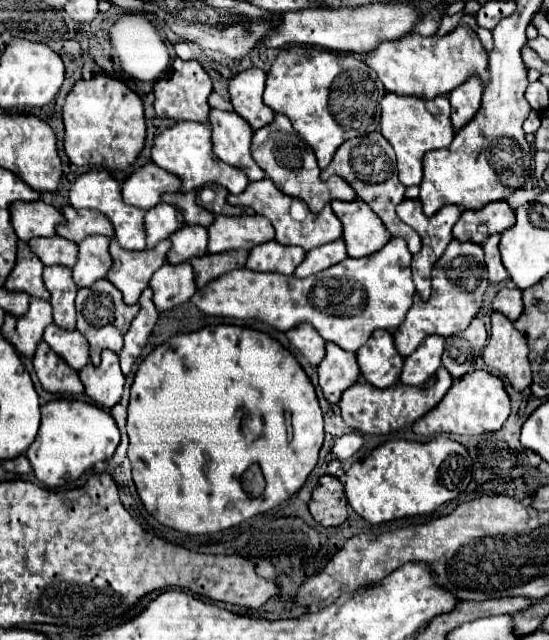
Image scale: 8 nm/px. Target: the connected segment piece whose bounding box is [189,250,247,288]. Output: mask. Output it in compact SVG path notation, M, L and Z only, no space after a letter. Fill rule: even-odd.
M227 250L223 254L207 254L201 258L189 260L195 270L195 282L197 288L203 288L217 276L231 272L235 268L243 268L247 260L247 250Z

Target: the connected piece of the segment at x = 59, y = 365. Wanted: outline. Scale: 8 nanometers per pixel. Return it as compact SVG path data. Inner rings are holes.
M39 342L35 358L35 372L47 392L69 392L81 394L83 384L77 370L73 370L59 354L55 354L47 342Z

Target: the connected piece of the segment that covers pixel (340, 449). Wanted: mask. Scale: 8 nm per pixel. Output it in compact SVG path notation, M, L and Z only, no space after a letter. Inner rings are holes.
M349 432L349 434L343 434L341 438L335 440L333 454L339 460L345 460L345 458L351 458L361 446L363 446L363 436L357 434L357 432Z

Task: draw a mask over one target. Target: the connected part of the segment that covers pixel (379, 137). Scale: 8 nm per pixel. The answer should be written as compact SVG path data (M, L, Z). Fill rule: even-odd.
M371 132L367 136L359 136L359 138L351 138L347 142L343 142L339 146L339 150L335 152L331 164L321 172L321 180L327 180L333 174L341 176L355 190L357 198L375 210L375 214L383 220L383 224L391 232L391 236L399 236L407 242L411 254L417 254L421 250L419 234L411 226L401 222L401 218L395 214L395 206L405 200L405 186L397 178L395 152L393 152L391 144L383 138L383 134Z

